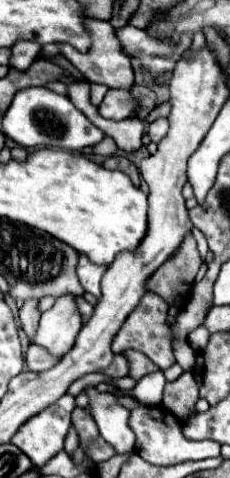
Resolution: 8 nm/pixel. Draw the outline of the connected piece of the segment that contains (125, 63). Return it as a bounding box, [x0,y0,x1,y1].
[59,19,133,91]

